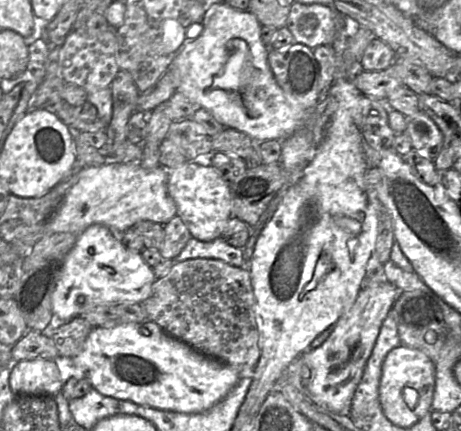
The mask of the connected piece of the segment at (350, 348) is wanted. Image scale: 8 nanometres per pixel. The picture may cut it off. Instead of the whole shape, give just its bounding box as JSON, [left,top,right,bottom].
[302,281,399,414]

